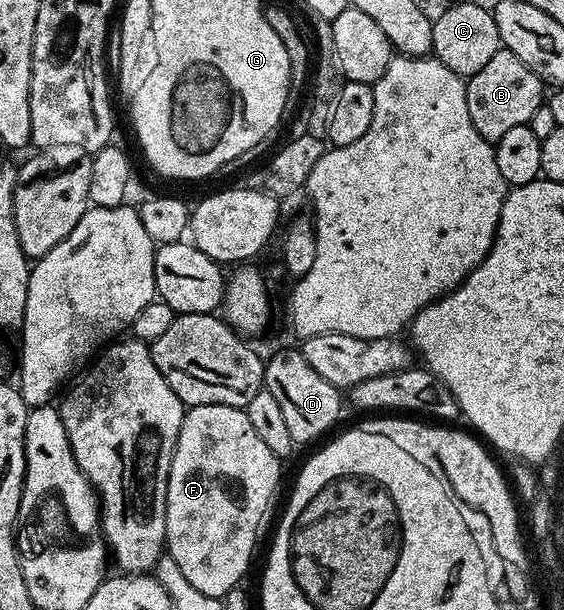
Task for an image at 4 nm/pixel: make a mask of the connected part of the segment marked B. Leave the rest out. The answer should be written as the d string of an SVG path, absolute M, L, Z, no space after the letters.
M503 47L487 61L482 71L467 78L464 90L470 123L474 123L482 139L493 143L502 139L502 135L506 135L506 131L511 131L513 127L526 125L534 111L538 111L538 107L546 101L545 82L541 81L537 73L530 71L530 67L526 67L518 55Z

